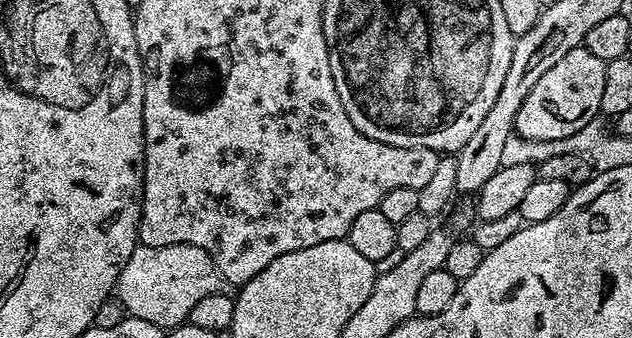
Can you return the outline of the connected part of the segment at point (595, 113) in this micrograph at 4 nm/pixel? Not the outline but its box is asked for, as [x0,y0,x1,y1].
[515,47,607,140]

